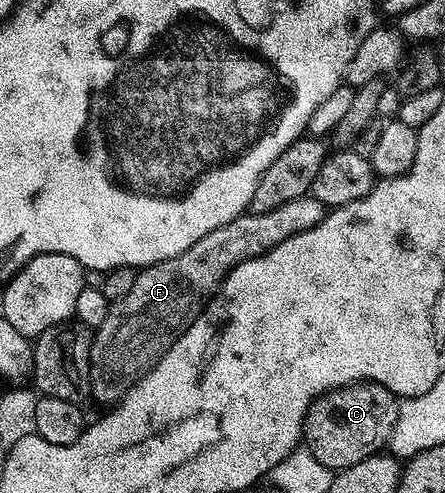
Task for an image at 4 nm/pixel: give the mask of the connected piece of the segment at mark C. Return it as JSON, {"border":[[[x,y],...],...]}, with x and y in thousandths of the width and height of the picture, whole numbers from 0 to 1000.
{"border":[[[813,775],[789,779],[755,791],[742,791],[719,803],[694,828],[685,844],[683,899],[694,919],[715,933],[733,953],[764,953],[798,945],[798,937],[816,937],[816,929],[849,923],[872,903],[874,884],[892,854],[894,805],[849,779]]]}

